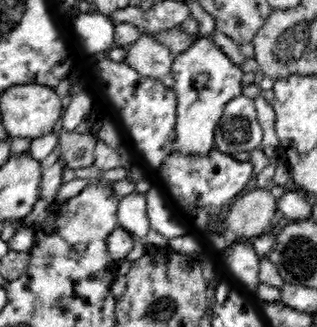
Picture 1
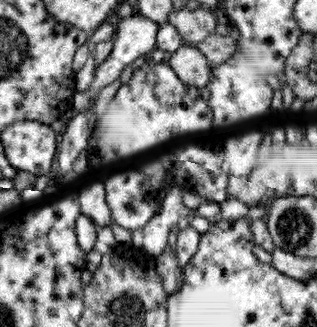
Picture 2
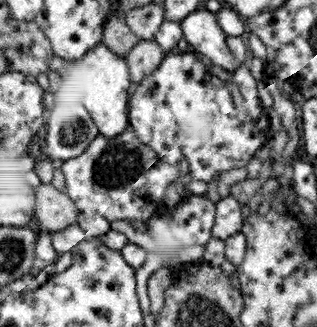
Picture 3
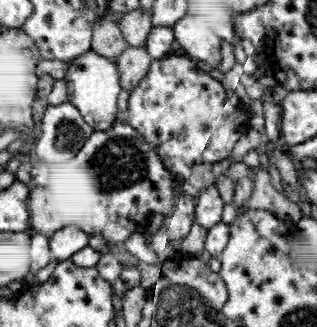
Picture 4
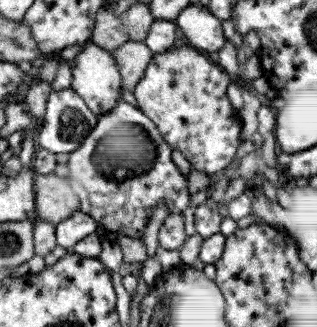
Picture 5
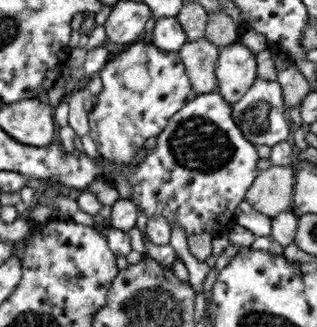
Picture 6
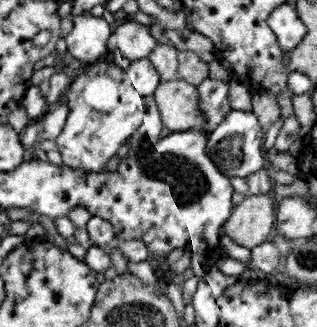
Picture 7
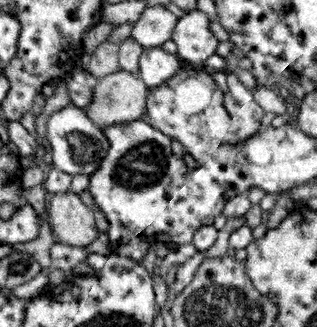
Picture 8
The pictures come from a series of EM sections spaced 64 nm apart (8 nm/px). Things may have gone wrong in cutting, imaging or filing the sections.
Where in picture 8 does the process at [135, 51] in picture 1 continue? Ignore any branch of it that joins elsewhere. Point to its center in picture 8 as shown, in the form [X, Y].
[121, 99]

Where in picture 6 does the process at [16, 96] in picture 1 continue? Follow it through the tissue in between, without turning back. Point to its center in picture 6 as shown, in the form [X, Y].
[31, 123]

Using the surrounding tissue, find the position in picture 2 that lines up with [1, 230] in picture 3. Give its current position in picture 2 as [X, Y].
[302, 204]

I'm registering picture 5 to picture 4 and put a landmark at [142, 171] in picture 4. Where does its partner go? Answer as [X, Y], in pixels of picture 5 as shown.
[145, 160]

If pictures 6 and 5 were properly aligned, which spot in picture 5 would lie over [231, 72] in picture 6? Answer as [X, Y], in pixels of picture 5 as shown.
[97, 79]

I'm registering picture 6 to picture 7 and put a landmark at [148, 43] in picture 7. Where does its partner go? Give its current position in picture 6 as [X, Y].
[180, 5]

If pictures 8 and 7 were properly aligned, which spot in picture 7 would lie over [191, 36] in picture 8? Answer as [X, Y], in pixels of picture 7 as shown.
[93, 33]

